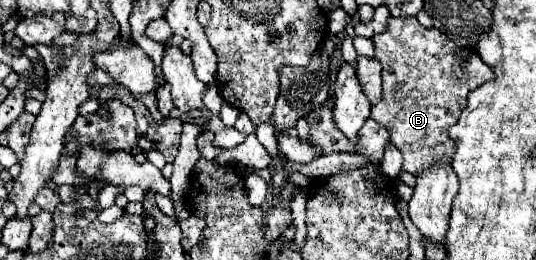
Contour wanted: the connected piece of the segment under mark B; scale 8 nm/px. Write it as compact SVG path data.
M390 18L388 26L382 34L372 38L374 42L374 54L382 62L382 78L384 78L384 90L382 100L372 106L370 118L374 118L378 124L382 124L392 138L392 144L402 152L404 164L402 168L410 174L420 174L432 164L446 164L450 162L452 154L446 154L446 130L456 124L460 110L464 108L464 98L478 88L480 84L494 80L494 70L480 58L480 54L474 48L462 48L456 46L448 36L444 36L436 28L424 28L418 24L416 18Z

